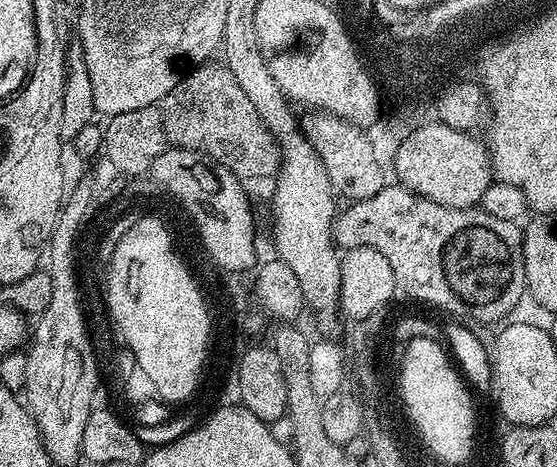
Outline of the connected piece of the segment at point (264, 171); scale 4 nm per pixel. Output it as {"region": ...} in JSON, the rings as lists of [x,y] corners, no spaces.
{"region":[[[206,61],[182,74],[175,89],[161,100],[165,138],[172,146],[203,153],[242,181],[272,180],[280,169],[280,145],[251,105],[250,98],[243,93],[234,74],[220,62],[213,62]]]}

